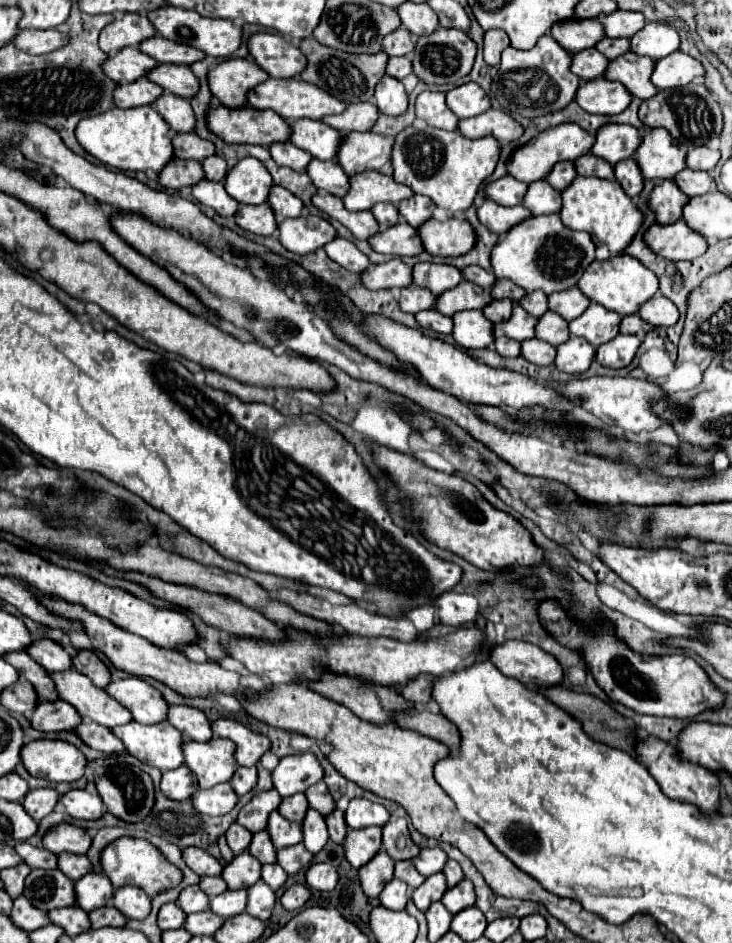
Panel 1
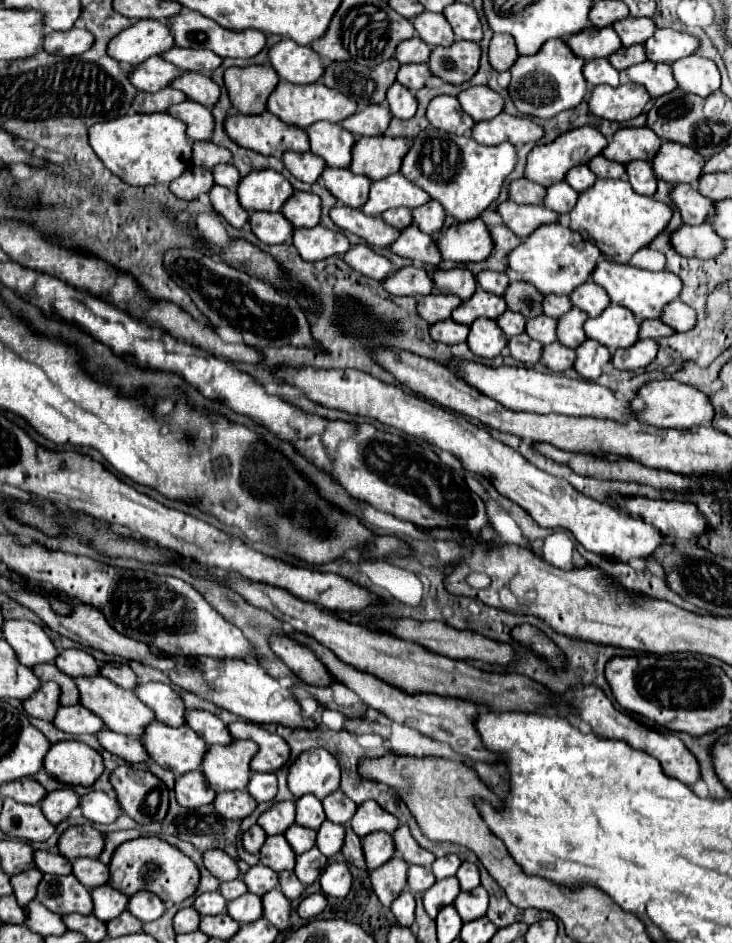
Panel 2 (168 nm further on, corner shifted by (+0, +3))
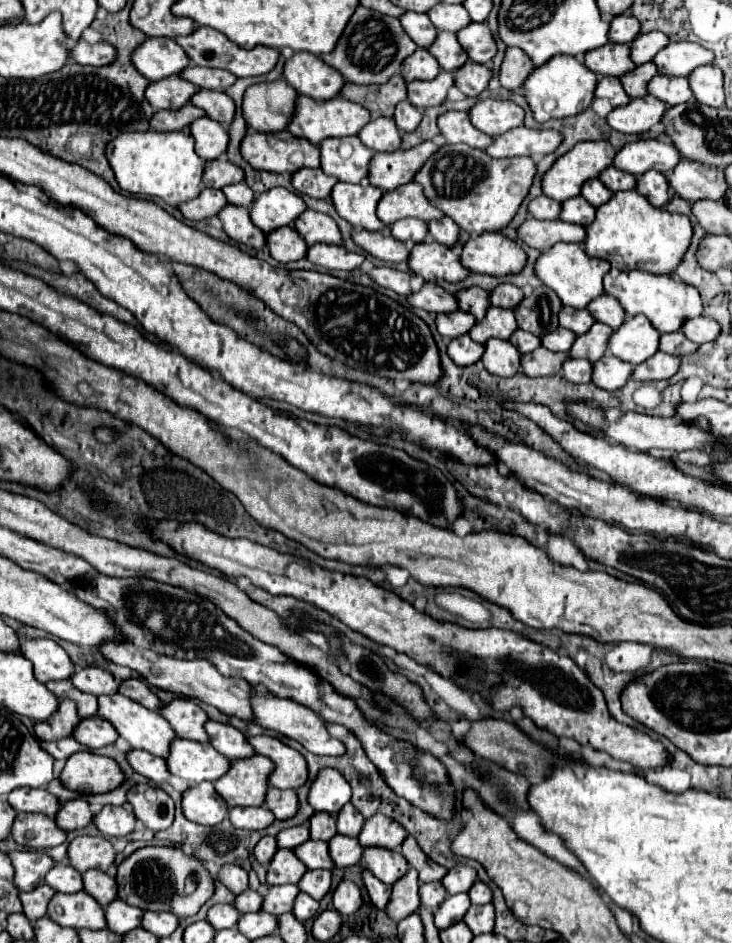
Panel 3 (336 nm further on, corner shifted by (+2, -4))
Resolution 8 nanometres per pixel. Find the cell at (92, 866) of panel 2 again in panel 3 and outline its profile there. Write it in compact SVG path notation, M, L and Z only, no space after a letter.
M86 871L84 877L84 891L92 895L102 907L108 907L118 895L116 879L104 871Z

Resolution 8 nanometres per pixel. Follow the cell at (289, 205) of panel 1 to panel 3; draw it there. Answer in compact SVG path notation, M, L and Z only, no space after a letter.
M306 209L306 213L302 213L302 219L294 223L294 229L300 231L300 235L306 239L310 247L316 243L342 245L342 233L330 215Z

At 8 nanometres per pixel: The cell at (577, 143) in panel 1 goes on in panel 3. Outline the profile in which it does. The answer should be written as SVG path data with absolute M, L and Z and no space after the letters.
M578 143L574 151L562 155L542 179L544 195L554 201L566 201L580 195L584 181L596 179L612 165L616 149L606 143Z

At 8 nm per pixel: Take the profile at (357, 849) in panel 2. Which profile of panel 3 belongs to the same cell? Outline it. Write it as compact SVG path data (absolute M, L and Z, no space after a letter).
M368 869L364 871L364 885L366 885L366 889L368 889L368 895L370 895L372 903L374 903L378 909L386 911L386 905L388 905L388 901L390 901L390 887L386 887L380 879L376 879L374 875L370 875Z

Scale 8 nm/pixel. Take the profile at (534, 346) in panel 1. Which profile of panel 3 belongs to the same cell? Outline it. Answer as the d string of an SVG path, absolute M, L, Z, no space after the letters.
M568 357L562 365L562 373L570 383L592 383L592 363L588 359Z

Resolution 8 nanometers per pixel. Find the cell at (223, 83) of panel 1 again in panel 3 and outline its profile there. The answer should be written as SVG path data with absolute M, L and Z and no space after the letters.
M284 79L274 83L252 85L242 103L246 123L260 133L284 131L294 115L298 91Z

